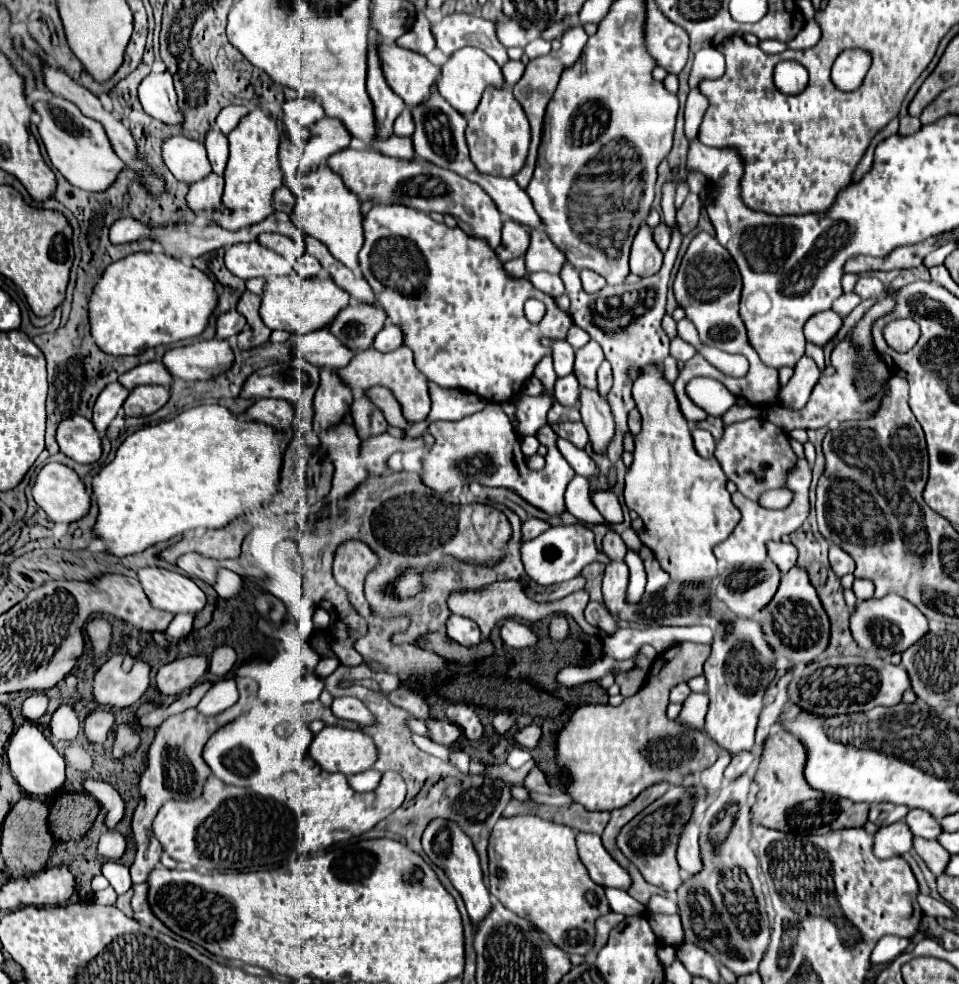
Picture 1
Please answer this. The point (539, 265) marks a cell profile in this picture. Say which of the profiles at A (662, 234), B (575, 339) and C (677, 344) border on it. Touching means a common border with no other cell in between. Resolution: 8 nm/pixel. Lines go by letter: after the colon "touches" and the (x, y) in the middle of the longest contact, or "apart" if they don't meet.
A: apart
B: apart
C: apart

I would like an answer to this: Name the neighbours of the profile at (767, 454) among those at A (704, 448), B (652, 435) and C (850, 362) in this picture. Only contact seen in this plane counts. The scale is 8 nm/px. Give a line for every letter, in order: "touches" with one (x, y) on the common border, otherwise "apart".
A: touches (715, 447)
B: touches (721, 467)
C: touches (775, 424)

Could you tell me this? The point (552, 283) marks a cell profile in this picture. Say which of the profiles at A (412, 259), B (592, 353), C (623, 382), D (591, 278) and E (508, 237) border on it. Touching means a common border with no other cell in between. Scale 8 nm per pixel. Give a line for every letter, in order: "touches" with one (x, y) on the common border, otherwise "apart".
A: touches (540, 289)
B: apart
C: touches (563, 283)
D: apart
E: apart

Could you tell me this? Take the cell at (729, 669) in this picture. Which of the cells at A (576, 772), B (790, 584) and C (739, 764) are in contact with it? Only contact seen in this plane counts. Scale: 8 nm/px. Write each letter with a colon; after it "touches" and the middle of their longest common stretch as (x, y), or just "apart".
A: touches (712, 739)
B: touches (766, 640)
C: touches (743, 750)

